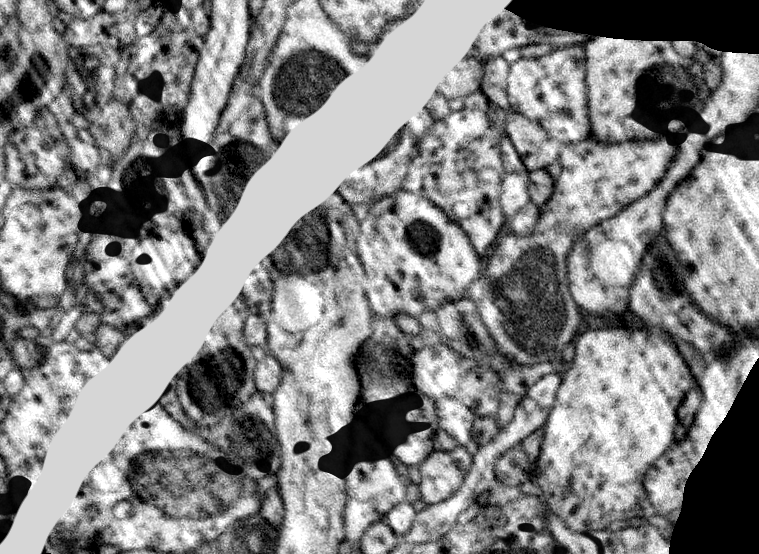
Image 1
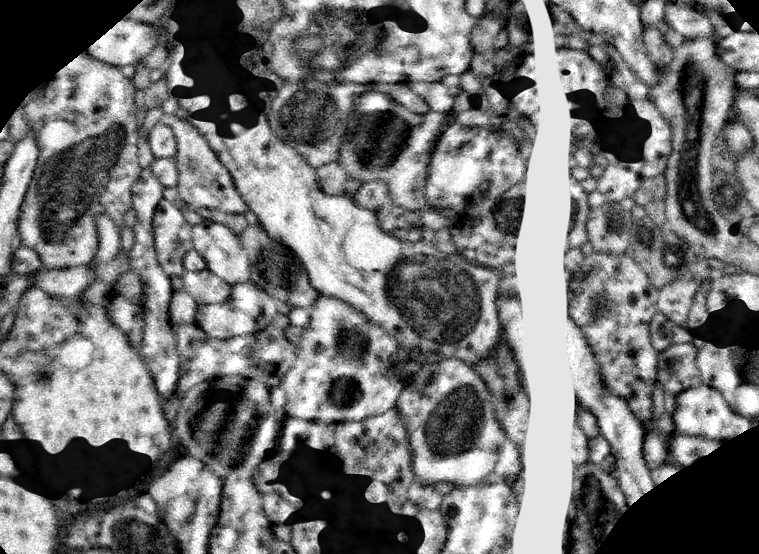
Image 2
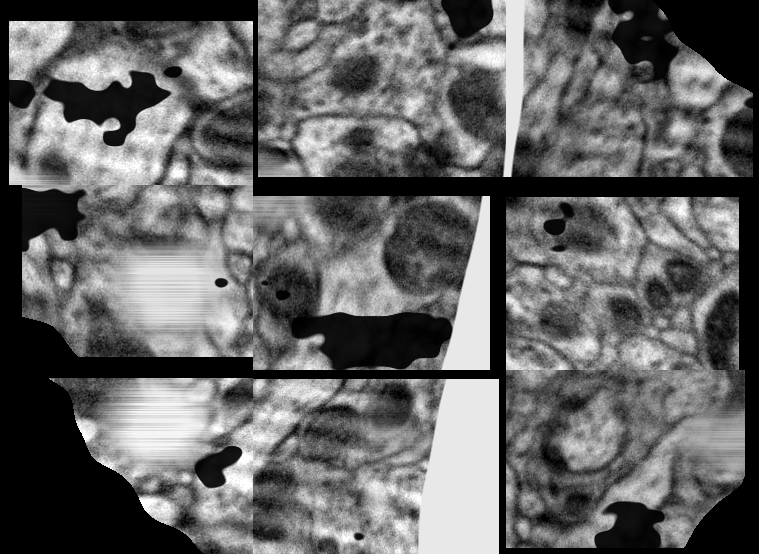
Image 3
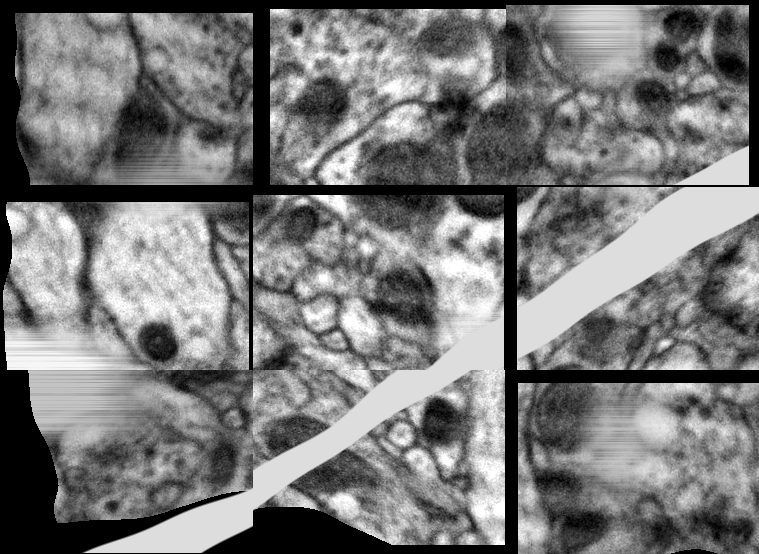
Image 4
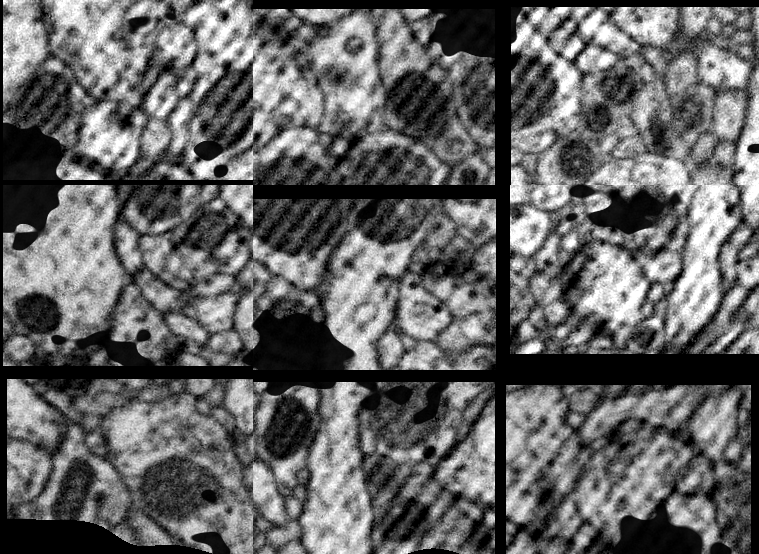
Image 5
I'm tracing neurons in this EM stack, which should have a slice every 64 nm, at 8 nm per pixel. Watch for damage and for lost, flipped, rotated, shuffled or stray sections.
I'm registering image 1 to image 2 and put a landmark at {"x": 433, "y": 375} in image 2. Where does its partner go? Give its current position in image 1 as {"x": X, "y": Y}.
{"x": 350, "y": 185}

